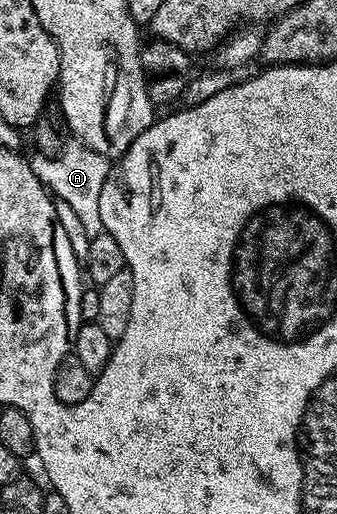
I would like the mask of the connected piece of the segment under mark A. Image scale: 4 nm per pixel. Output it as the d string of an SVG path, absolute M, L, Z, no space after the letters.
M83 145L75 146L65 146L60 155L33 154L34 157L31 156L30 162L41 185L47 188L56 199L66 201L66 205L70 205L70 209L74 209L78 221L82 221L86 233L94 236L104 231L102 185L106 185L110 163L103 155L94 153L94 149Z

